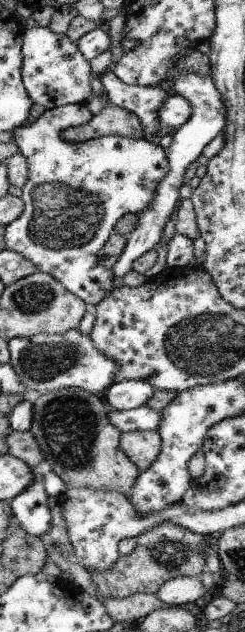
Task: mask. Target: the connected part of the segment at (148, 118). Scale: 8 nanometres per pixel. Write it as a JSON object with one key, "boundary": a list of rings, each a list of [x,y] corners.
{"boundary":[[[111,67],[99,76],[107,104],[116,105],[134,113],[141,121],[142,138],[158,140],[156,133],[161,125],[158,122],[158,108],[168,98],[164,84],[138,86],[124,84],[112,71]]]}

